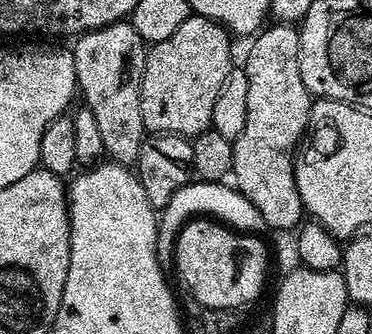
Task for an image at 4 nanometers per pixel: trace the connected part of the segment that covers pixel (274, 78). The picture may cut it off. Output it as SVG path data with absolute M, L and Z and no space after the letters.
M276 22L271 26L256 33L249 43L253 44L248 48L248 57L242 61L246 82L250 82L246 126L242 134L232 141L230 176L234 187L262 214L266 229L295 229L305 210L296 189L294 157L308 131L308 111L314 100L306 86L302 86L302 70L298 70L299 31L291 24Z

